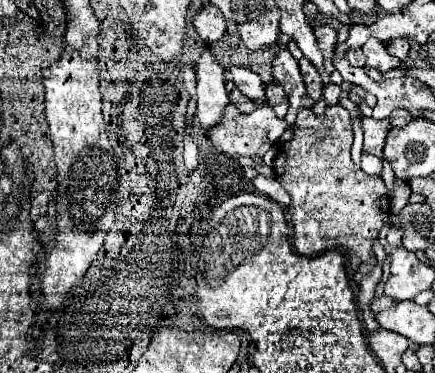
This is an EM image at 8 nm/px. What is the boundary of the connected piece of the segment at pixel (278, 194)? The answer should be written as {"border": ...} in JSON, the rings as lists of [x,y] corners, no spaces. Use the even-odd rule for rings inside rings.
{"border":[[[258,174],[256,178],[252,178],[252,184],[254,184],[254,188],[256,188],[262,196],[266,196],[266,198],[278,202],[280,206],[288,206],[288,204],[290,204],[288,194],[286,194],[284,188],[280,186],[280,182],[276,182],[274,178],[266,178],[266,176]]]}

